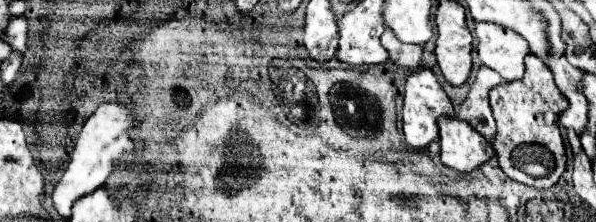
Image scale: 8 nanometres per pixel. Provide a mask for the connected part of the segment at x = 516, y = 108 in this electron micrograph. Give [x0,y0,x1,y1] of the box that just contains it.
[489,54,568,190]

